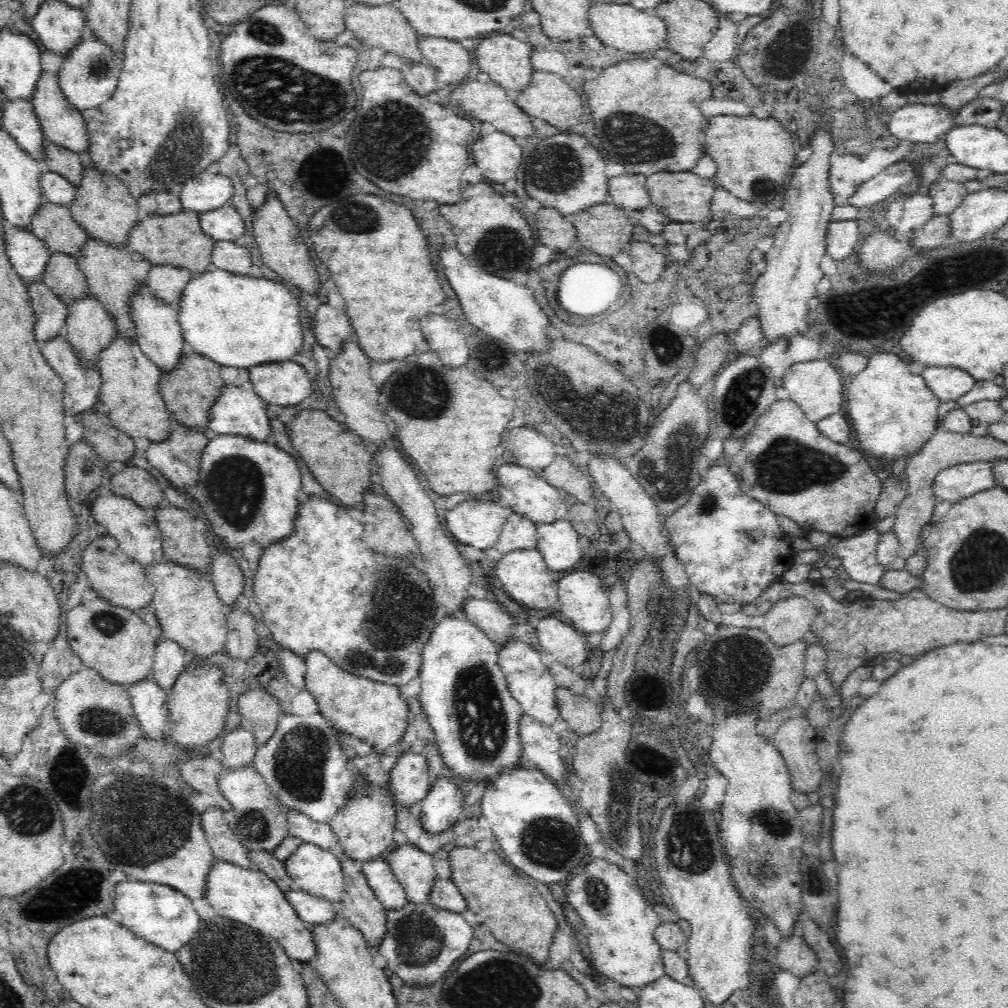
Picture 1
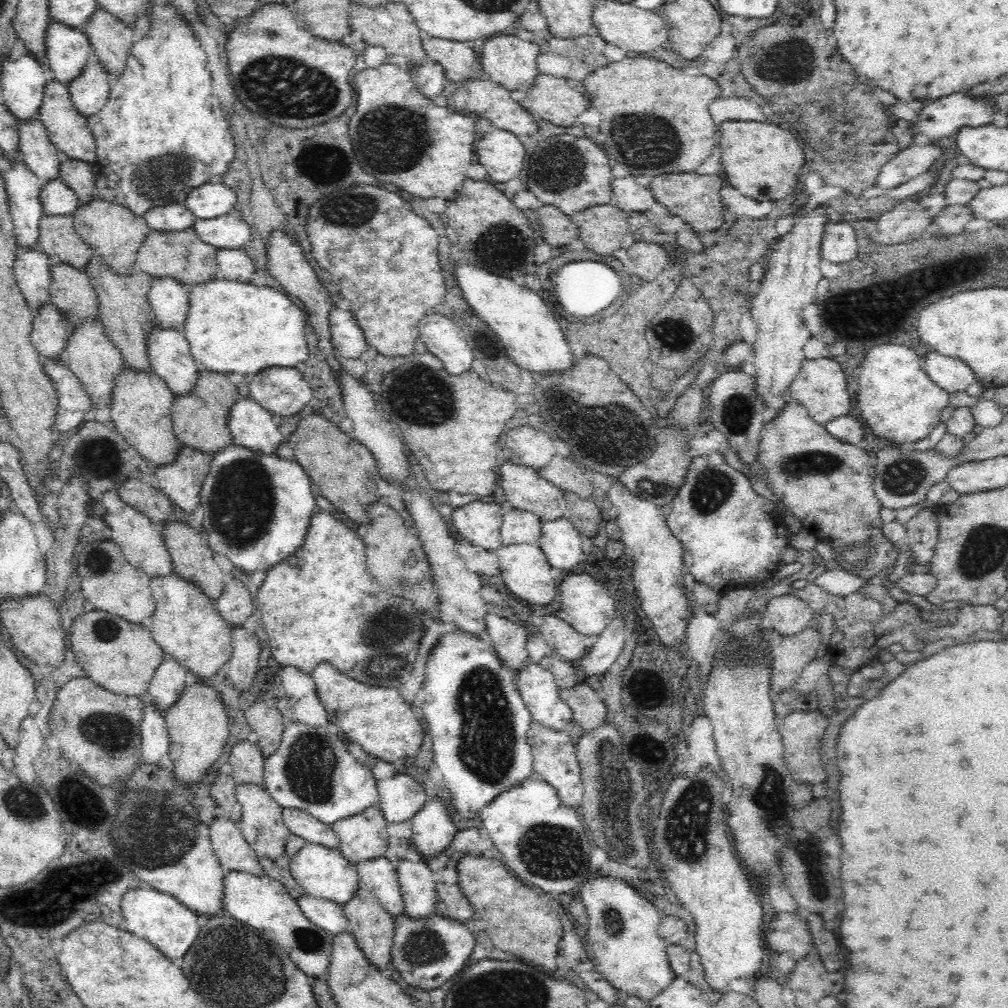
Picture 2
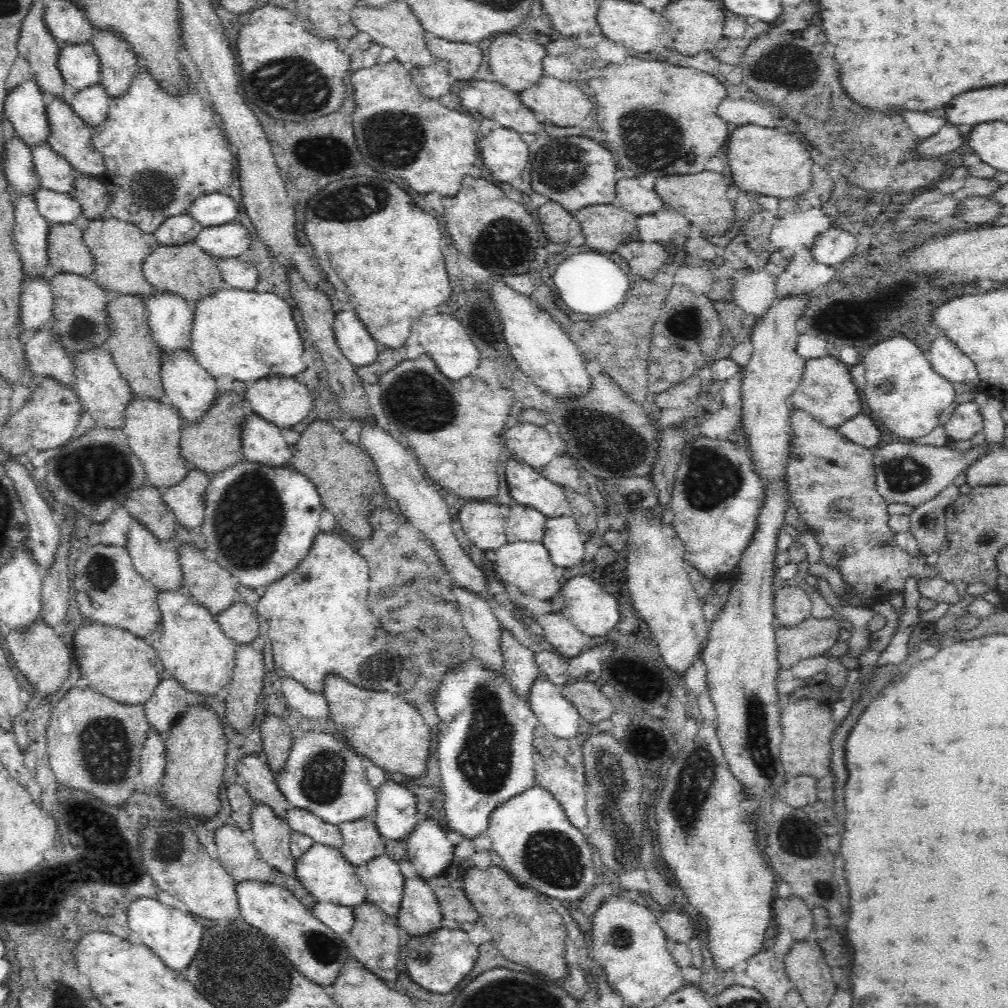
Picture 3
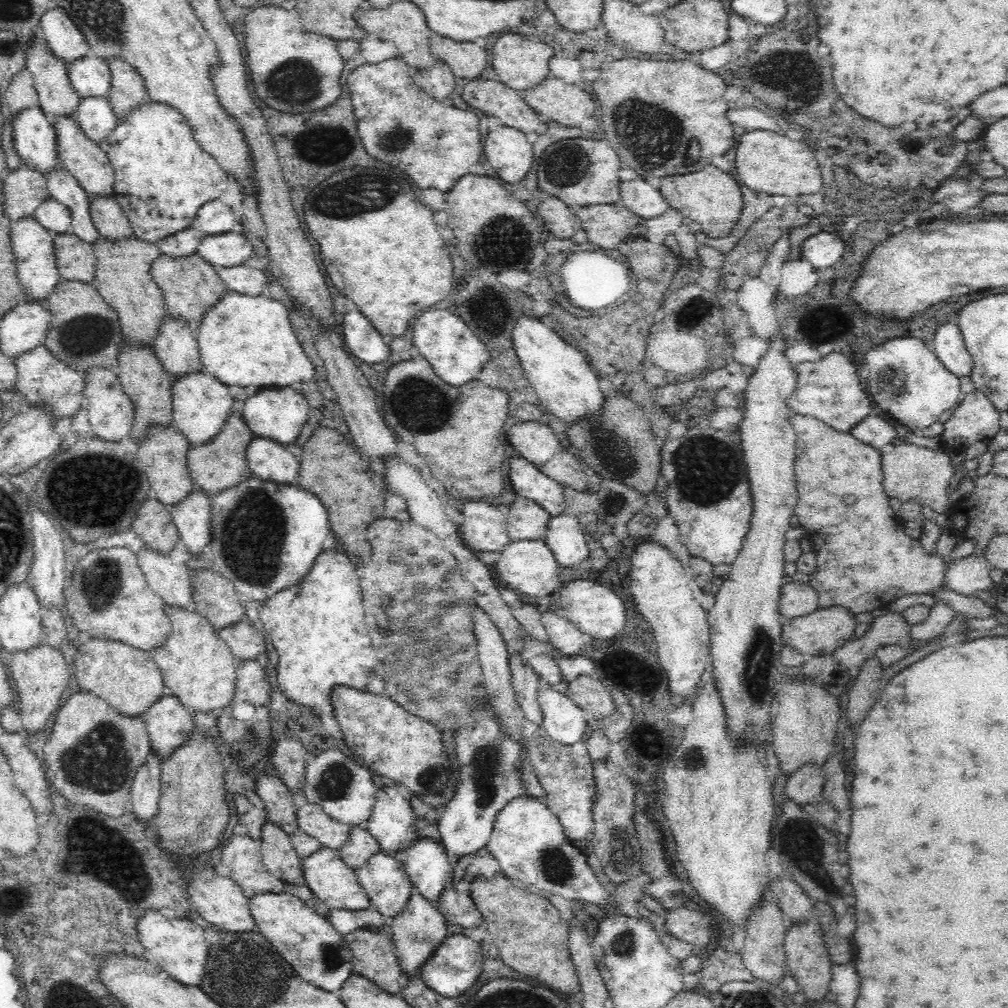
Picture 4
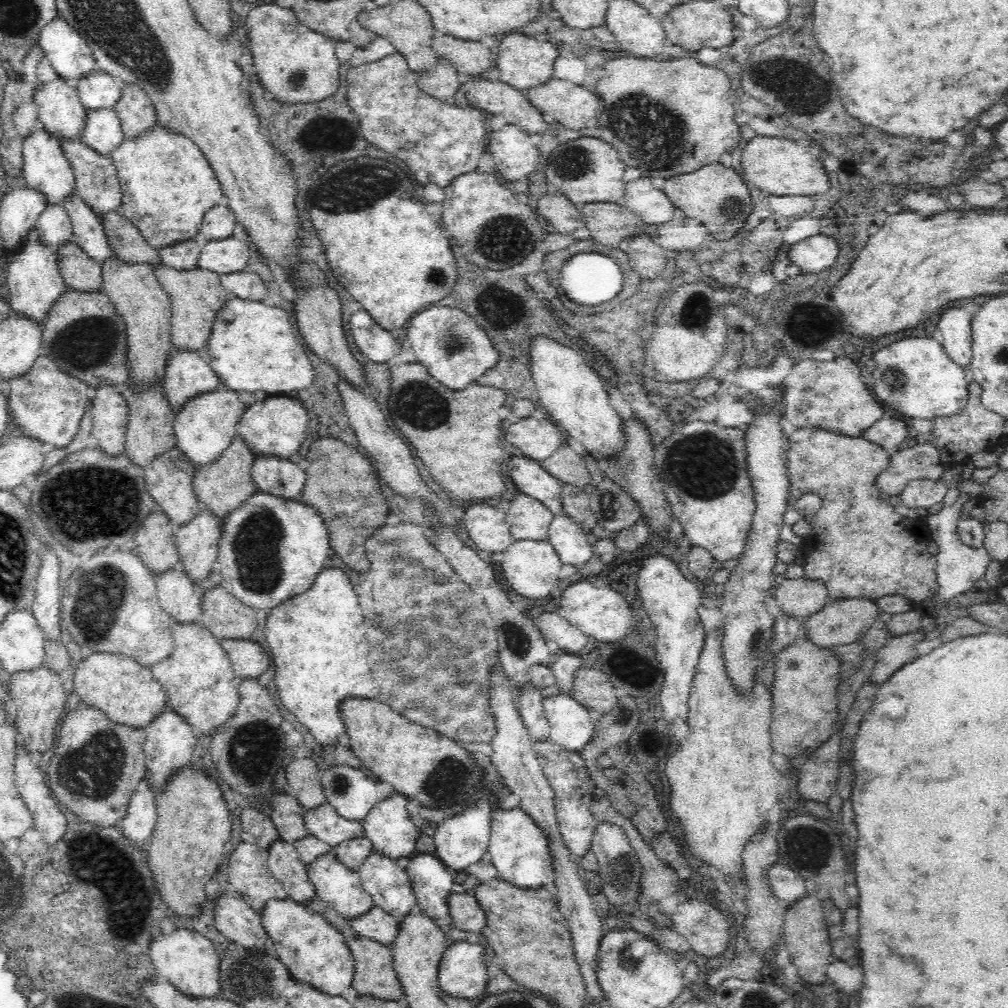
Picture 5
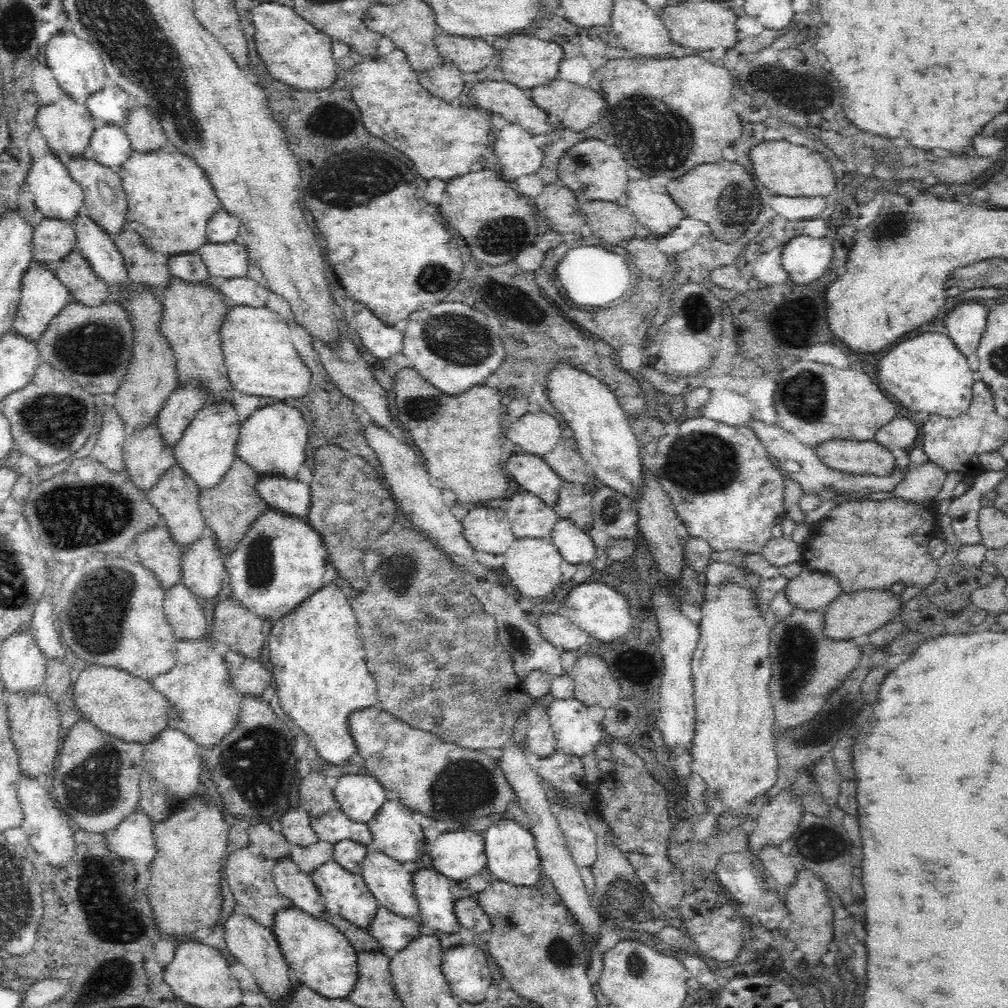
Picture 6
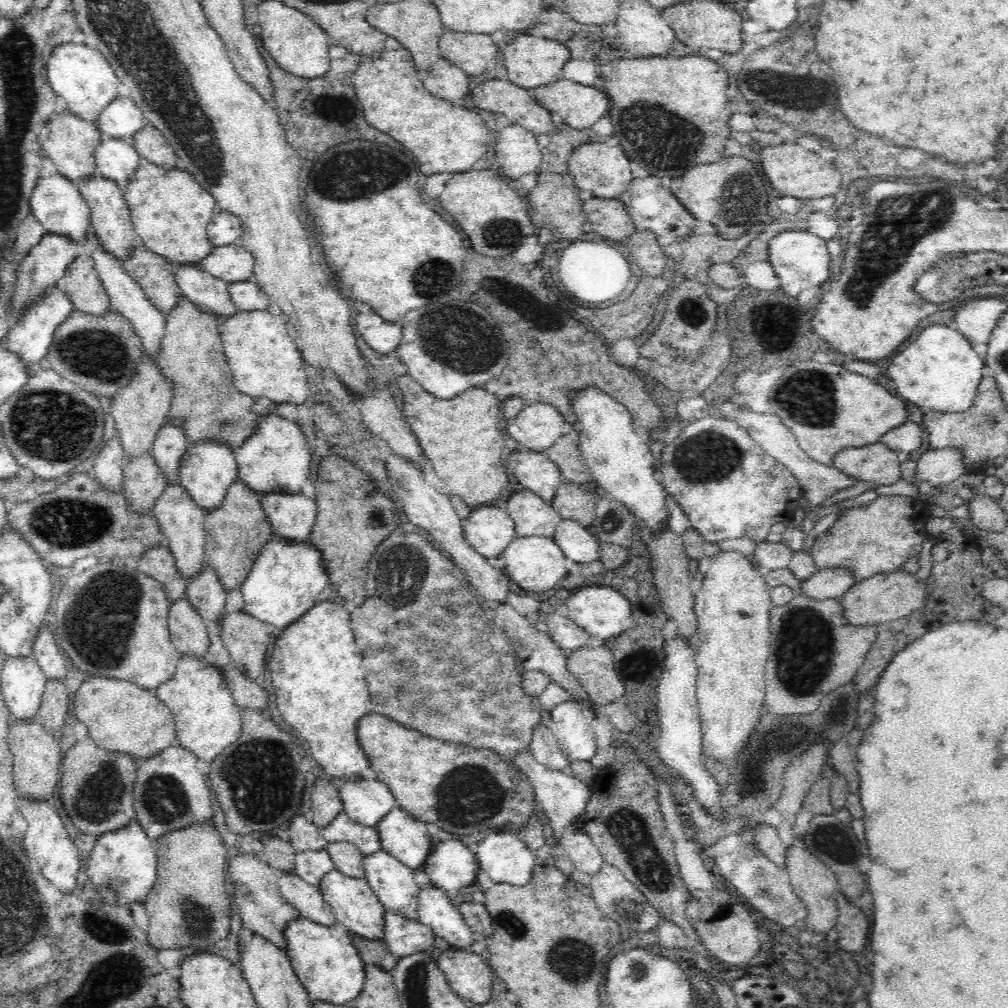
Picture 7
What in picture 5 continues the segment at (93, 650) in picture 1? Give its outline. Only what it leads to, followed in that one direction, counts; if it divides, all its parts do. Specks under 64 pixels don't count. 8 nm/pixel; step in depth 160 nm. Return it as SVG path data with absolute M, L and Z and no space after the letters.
M93 653L82 660L75 670L73 691L80 697L82 704L99 710L114 724L132 729L150 726L168 707L167 694L153 677L151 669L143 668L124 655Z

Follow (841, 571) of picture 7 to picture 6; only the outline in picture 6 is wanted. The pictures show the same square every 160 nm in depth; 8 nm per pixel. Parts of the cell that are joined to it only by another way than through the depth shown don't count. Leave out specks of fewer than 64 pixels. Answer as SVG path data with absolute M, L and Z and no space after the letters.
M806 568L793 576L784 590L794 607L808 610L826 607L843 594L838 577Z

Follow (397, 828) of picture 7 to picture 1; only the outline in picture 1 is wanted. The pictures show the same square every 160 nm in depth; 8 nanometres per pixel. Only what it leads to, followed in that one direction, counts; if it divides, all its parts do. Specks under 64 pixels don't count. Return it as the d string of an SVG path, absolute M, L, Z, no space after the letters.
M405 749L397 758L390 774L392 801L410 808L426 798L431 782L430 763L428 764L425 756L424 751L416 753Z

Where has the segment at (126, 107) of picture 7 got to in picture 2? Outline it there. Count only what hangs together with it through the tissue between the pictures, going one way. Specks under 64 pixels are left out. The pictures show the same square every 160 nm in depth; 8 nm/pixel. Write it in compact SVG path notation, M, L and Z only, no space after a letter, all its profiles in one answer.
M50 18L44 34L46 65L54 70L55 79L69 84L80 76L87 63L92 44L84 29L70 28Z

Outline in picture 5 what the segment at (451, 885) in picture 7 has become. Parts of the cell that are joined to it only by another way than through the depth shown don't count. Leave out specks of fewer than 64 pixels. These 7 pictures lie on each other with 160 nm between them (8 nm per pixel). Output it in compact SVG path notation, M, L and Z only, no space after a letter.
M485 796L474 807L470 807L453 818L444 819L435 829L435 856L451 872L464 872L472 864L480 862L489 850L490 814L495 811L495 796Z

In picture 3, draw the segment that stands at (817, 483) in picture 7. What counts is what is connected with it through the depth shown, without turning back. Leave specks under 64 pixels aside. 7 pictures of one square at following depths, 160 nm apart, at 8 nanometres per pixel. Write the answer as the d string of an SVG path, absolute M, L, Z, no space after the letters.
M1004 439L1000 442L984 440L978 445L972 445L966 450L952 449L948 445L913 446L910 443L892 442L877 447L874 450L876 490L889 503L920 506L928 500L938 496L947 486L954 482L973 462L980 457L998 449L1006 447Z

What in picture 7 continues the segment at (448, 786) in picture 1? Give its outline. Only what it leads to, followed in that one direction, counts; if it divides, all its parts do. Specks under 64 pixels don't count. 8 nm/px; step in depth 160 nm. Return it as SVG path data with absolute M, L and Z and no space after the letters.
M430 883L421 888L419 894L418 920L428 926L451 948L463 949L474 944L478 935L464 921L451 901L452 896L434 888Z

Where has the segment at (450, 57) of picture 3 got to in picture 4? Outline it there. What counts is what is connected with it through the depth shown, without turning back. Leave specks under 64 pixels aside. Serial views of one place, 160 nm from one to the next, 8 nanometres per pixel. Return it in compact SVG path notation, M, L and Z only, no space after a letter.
M434 31L429 34L429 41L431 53L444 60L456 78L472 80L488 64L488 51L474 42L458 42Z

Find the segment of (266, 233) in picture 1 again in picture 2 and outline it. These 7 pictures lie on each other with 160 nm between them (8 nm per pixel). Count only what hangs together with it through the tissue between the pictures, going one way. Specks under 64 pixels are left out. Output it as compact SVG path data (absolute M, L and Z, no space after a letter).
M274 228L274 230L268 234L268 242L265 243L265 246L265 268L267 268L269 274L272 274L273 282L280 284L279 287L282 292L286 295L296 296L304 305L304 309L309 314L309 322L312 323L313 330L319 337L318 346L325 353L329 365L332 366L333 373L338 378L341 366L335 358L336 350L334 350L333 344L331 343L331 331L329 326L329 314L334 304L332 304L332 298L328 296L328 290L324 288L320 280L316 277L316 272L314 272L314 268L308 263L308 259L306 259L304 251L300 248L298 241L292 238L287 230Z

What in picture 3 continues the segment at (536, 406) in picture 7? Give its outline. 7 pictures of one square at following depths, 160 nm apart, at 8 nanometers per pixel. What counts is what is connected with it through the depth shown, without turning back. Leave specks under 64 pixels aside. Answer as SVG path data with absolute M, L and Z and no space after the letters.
M520 423L504 432L508 450L514 452L514 460L541 470L554 458L565 453L558 446L556 436L544 428L530 423Z

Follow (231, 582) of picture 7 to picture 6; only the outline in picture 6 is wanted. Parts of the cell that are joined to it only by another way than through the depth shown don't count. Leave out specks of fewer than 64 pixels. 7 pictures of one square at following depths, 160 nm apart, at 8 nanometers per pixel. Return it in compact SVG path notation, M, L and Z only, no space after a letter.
M236 457L232 462L231 470L224 476L215 489L202 490L199 495L199 507L204 517L205 526L209 528L215 538L217 549L225 559L231 556L232 552L238 548L242 538L248 534L252 524L258 517L264 516L269 510L268 504L256 490L259 476L245 463Z

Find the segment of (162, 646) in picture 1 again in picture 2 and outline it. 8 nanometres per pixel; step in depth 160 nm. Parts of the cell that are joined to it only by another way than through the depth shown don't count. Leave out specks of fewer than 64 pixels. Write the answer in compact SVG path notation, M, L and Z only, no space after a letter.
M167 653L160 662L160 666L156 668L148 694L161 712L170 708L180 698L185 686L186 671L187 669Z

